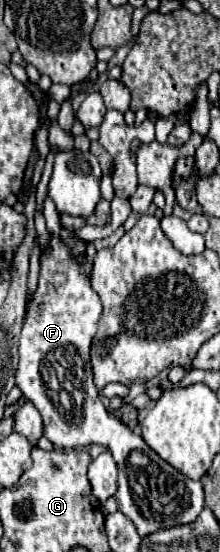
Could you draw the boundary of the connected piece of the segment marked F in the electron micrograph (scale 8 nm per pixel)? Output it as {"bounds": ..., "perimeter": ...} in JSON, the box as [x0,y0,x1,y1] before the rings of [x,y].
{"bounds":[17,236,203,536],"perimeter":[[[51,236],[51,252],[41,256],[39,288],[33,300],[29,302],[25,324],[21,330],[17,386],[21,388],[23,396],[29,402],[33,402],[33,406],[41,412],[43,424],[45,424],[45,436],[55,444],[55,448],[69,450],[77,446],[101,444],[113,454],[113,460],[119,466],[119,482],[117,482],[117,492],[115,492],[117,506],[135,524],[141,536],[153,534],[157,530],[189,524],[203,510],[201,482],[189,480],[185,474],[181,474],[171,464],[167,464],[163,458],[159,458],[159,454],[153,452],[139,434],[135,434],[123,420],[113,416],[99,400],[99,390],[93,384],[93,372],[89,364],[89,346],[91,346],[91,340],[97,332],[97,324],[101,318],[101,300],[89,284],[89,268],[91,268],[89,262],[79,264],[77,260],[73,260],[65,244],[57,236]]]}

